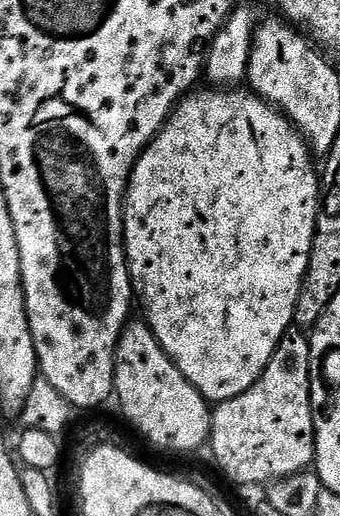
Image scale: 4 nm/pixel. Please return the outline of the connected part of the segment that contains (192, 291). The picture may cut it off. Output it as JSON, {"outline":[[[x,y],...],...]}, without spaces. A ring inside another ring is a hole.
{"outline":[[[208,88],[209,90],[198,89],[196,92],[190,93],[188,96],[182,97],[181,101],[177,103],[173,115],[165,121],[164,128],[153,137],[149,147],[142,152],[139,160],[133,166],[133,173],[129,176],[129,185],[125,192],[125,201],[123,203],[123,233],[125,236],[125,260],[129,264],[129,280],[133,284],[133,292],[136,301],[141,301],[141,310],[143,321],[146,326],[150,326],[153,334],[157,337],[157,343],[161,345],[166,356],[168,356],[173,363],[179,368],[179,372],[183,372],[185,379],[192,384],[195,389],[202,394],[206,402],[216,404],[218,402],[226,402],[235,396],[239,396],[243,392],[247,392],[247,388],[251,388],[251,384],[255,384],[255,380],[259,380],[261,373],[267,368],[267,364],[271,360],[271,356],[275,352],[275,348],[279,344],[279,340],[287,333],[293,326],[293,309],[299,300],[299,292],[301,285],[305,279],[305,273],[309,267],[309,257],[311,256],[311,248],[313,247],[313,237],[317,231],[317,210],[321,206],[321,180],[319,177],[319,166],[315,161],[314,155],[309,149],[308,142],[305,137],[297,130],[297,127],[281,113],[280,110],[269,105],[268,102],[254,94],[248,88]]]}

